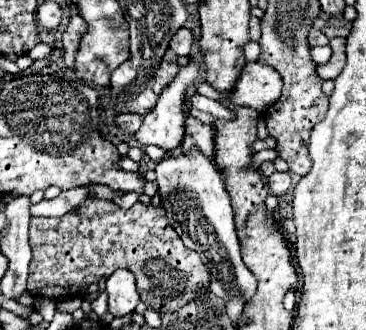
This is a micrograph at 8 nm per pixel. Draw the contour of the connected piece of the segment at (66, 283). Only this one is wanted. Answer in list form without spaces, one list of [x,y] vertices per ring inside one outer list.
[[[87,198],[85,204],[75,208],[73,212],[59,218],[41,218],[33,216],[29,226],[29,244],[33,250],[33,260],[29,266],[29,282],[27,290],[37,298],[73,298],[83,296],[89,284],[99,282],[101,278],[111,276],[119,268],[127,268],[135,274],[137,290],[141,302],[155,310],[157,314],[177,312],[177,308],[189,304],[189,300],[201,298],[201,290],[209,288],[209,270],[197,256],[197,252],[183,246],[175,228],[169,224],[165,210],[155,208],[151,204],[135,202],[129,210],[123,210],[113,200],[103,198]]]

